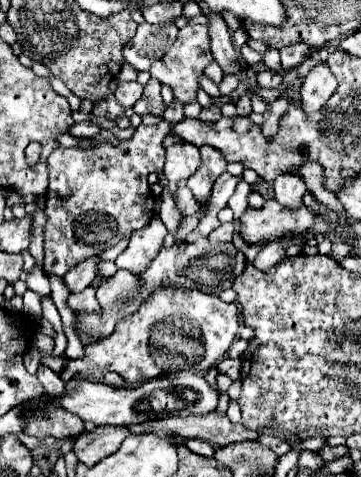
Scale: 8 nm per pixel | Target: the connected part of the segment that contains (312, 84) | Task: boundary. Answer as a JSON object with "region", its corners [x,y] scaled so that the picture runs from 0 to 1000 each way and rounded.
{"region":[[[906,134],[873,138],[839,172],[839,184],[828,189],[834,197],[834,226],[845,239],[873,239],[895,226],[895,214],[906,214],[934,184],[928,159],[906,143]]]}

